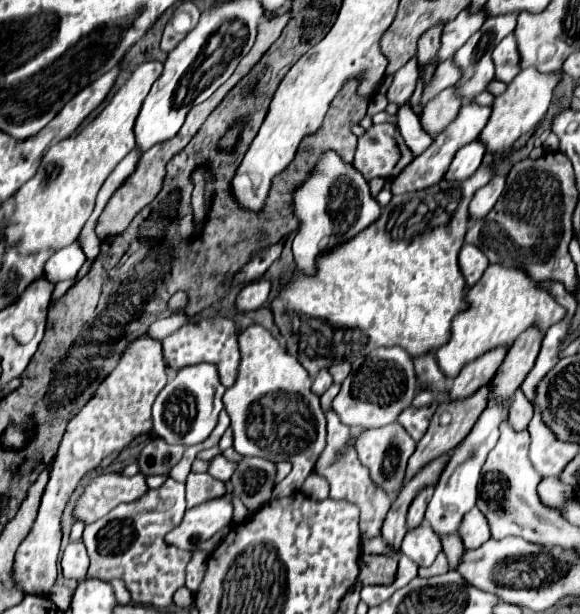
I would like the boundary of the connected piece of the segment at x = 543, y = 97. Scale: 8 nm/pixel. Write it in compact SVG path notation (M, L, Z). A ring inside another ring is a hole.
M521 70L507 84L507 90L501 96L495 98L491 118L489 118L487 126L483 128L483 132L477 138L481 144L485 144L487 152L491 152L493 156L503 156L507 150L513 148L513 144L523 134L529 134L531 130L535 130L535 126L545 116L545 112L551 104L553 88L557 86L559 78L561 78L559 72L557 74L539 74L537 70Z

